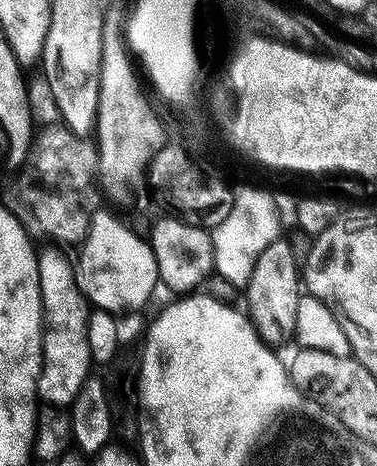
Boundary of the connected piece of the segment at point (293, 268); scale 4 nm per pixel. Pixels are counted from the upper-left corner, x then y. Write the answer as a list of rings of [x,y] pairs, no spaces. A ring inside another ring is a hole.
[[[286,239],[269,243],[269,247],[265,247],[261,255],[257,255],[245,292],[245,312],[259,332],[259,338],[272,347],[290,342],[295,335],[297,303],[301,296],[301,261],[300,258],[295,258],[295,249]]]

